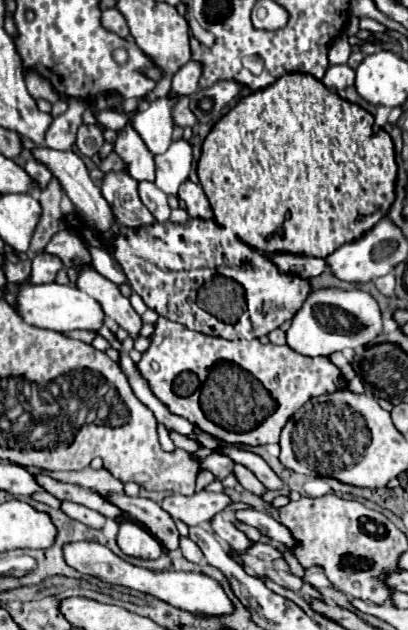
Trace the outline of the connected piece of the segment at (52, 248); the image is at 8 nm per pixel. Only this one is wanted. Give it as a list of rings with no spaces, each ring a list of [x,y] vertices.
[[[64,228],[52,237],[46,246],[46,252],[62,260],[70,282],[74,282],[80,276],[82,266],[92,266],[92,256],[88,248],[80,238]]]

